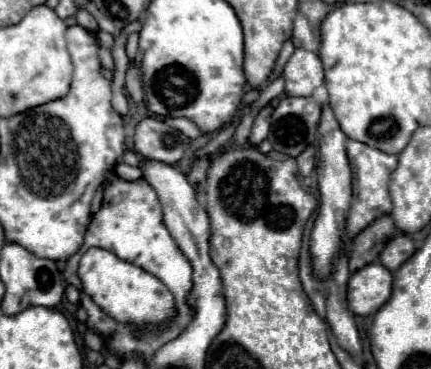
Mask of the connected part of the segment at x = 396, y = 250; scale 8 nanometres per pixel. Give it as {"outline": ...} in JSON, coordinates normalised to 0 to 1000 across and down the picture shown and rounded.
{"outline":[[[926,637],[926,642],[912,642],[893,675],[884,680],[879,691],[879,707],[884,718],[893,718],[903,734],[921,734],[954,691],[963,686],[963,659],[940,642],[940,637]]]}

